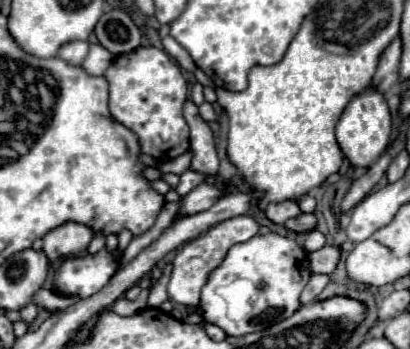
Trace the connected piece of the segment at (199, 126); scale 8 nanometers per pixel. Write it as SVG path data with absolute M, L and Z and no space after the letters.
M191 99L185 101L183 117L191 129L191 149L195 153L191 161L191 169L207 173L209 175L207 183L215 183L215 175L219 171L219 159L217 159L211 127L199 117L197 105Z

